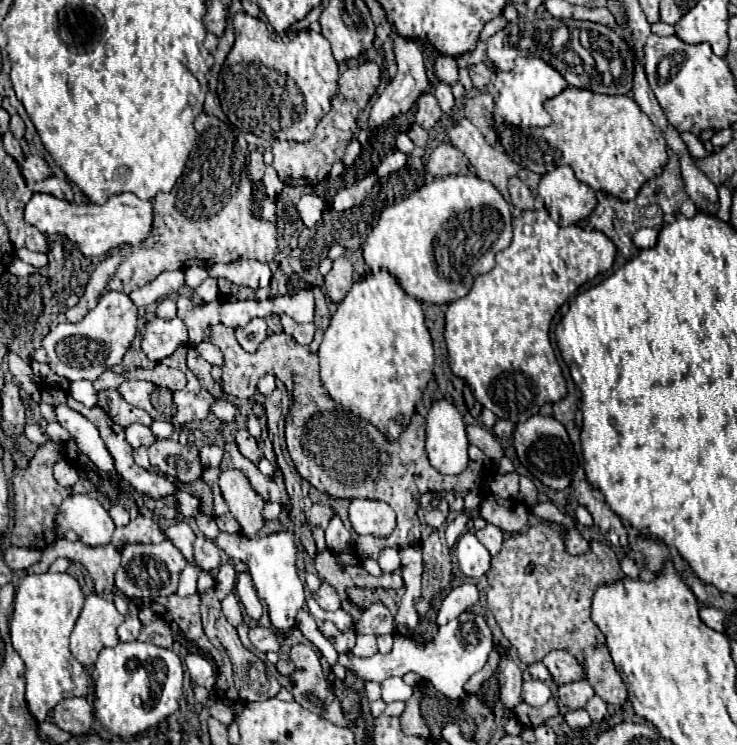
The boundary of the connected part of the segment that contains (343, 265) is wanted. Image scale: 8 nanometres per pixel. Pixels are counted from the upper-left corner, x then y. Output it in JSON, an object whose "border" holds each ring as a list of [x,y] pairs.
{"border":[[[340,257],[334,261],[334,267],[326,275],[326,295],[332,303],[340,303],[354,283],[354,269],[350,259]]]}

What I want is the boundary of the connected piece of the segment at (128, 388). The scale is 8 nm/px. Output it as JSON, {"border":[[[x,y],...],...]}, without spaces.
{"border":[[[124,381],[120,387],[118,387],[118,393],[128,401],[132,403],[134,407],[140,407],[144,411],[148,411],[148,415],[152,415],[152,419],[160,419],[164,421],[164,417],[160,413],[154,411],[152,403],[150,403],[150,393],[154,391],[154,385],[152,383],[146,383],[146,381]]]}

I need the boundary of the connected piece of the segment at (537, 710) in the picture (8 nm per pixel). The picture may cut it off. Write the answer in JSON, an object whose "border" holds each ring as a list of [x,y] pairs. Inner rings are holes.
{"border":[[[552,699],[550,703],[542,705],[542,707],[532,707],[532,705],[526,705],[526,703],[520,703],[516,709],[514,709],[514,717],[524,725],[524,727],[538,727],[542,725],[546,719],[550,717],[556,717],[558,715],[558,705],[556,705],[556,699]]]}

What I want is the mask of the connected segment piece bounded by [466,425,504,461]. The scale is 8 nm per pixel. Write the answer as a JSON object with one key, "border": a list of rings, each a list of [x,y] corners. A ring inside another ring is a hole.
{"border":[[[468,425],[468,427],[466,427],[466,433],[468,433],[468,441],[470,441],[472,445],[476,445],[478,449],[482,449],[486,457],[496,459],[496,461],[504,457],[504,451],[502,447],[500,447],[498,439],[496,439],[488,429],[484,429],[484,427],[480,427],[480,425]]]}

